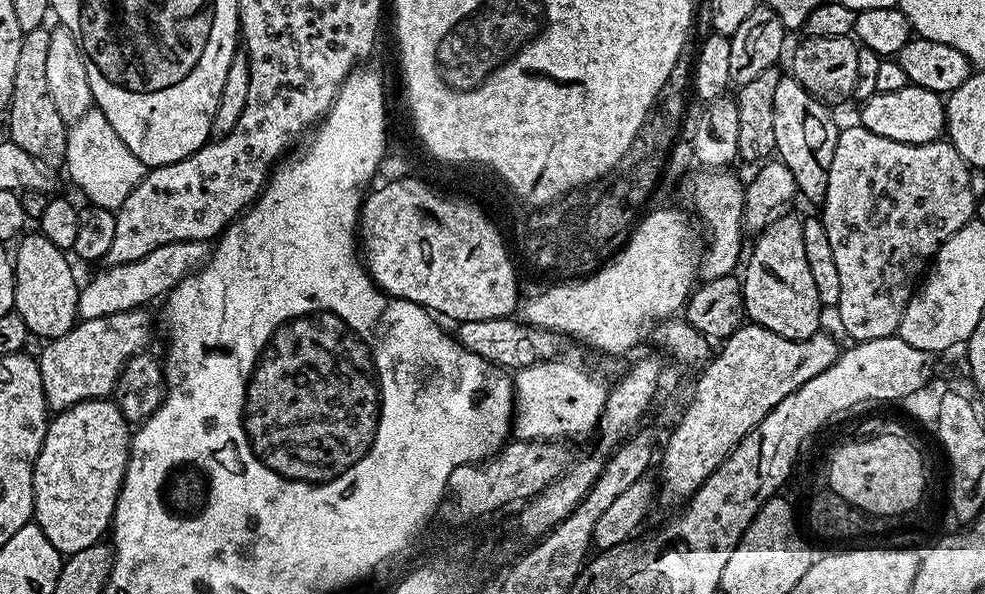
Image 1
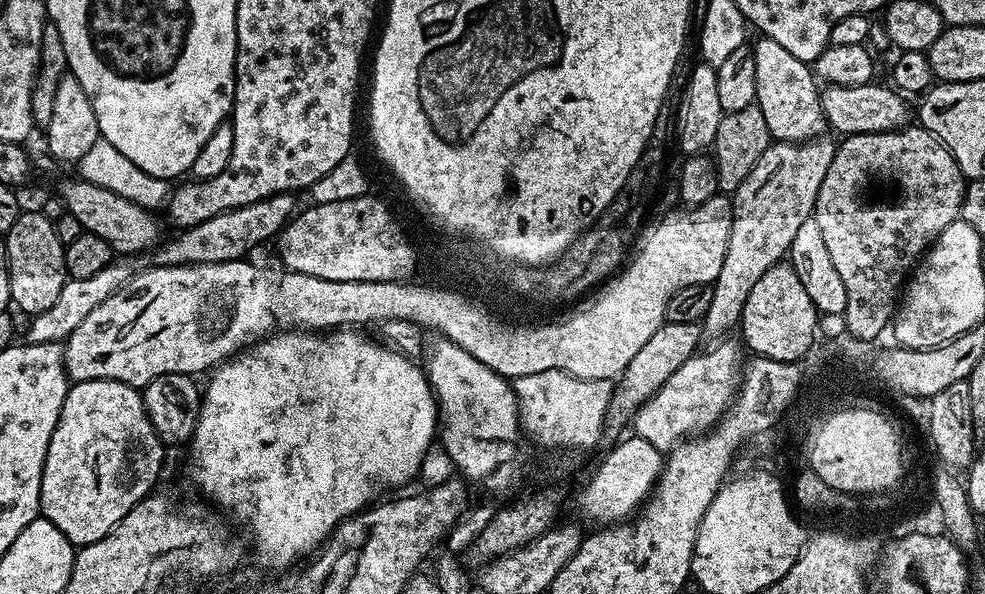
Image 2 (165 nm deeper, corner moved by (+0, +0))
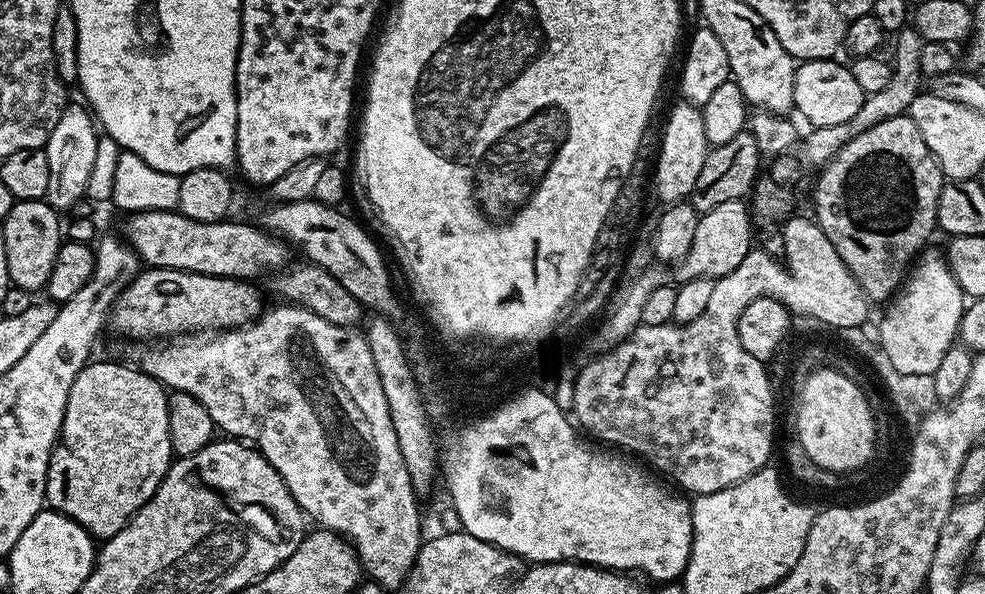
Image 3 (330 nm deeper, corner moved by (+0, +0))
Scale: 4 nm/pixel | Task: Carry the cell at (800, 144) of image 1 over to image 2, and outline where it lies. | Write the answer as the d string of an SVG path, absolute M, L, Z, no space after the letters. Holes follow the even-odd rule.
M767 38L757 41L756 48L751 49L756 83L755 103L762 110L762 118L766 118L773 141L798 144L817 139L823 133L820 131L825 131L826 121L820 105L821 89L813 69L805 61L794 58L790 50L778 46L778 42Z

